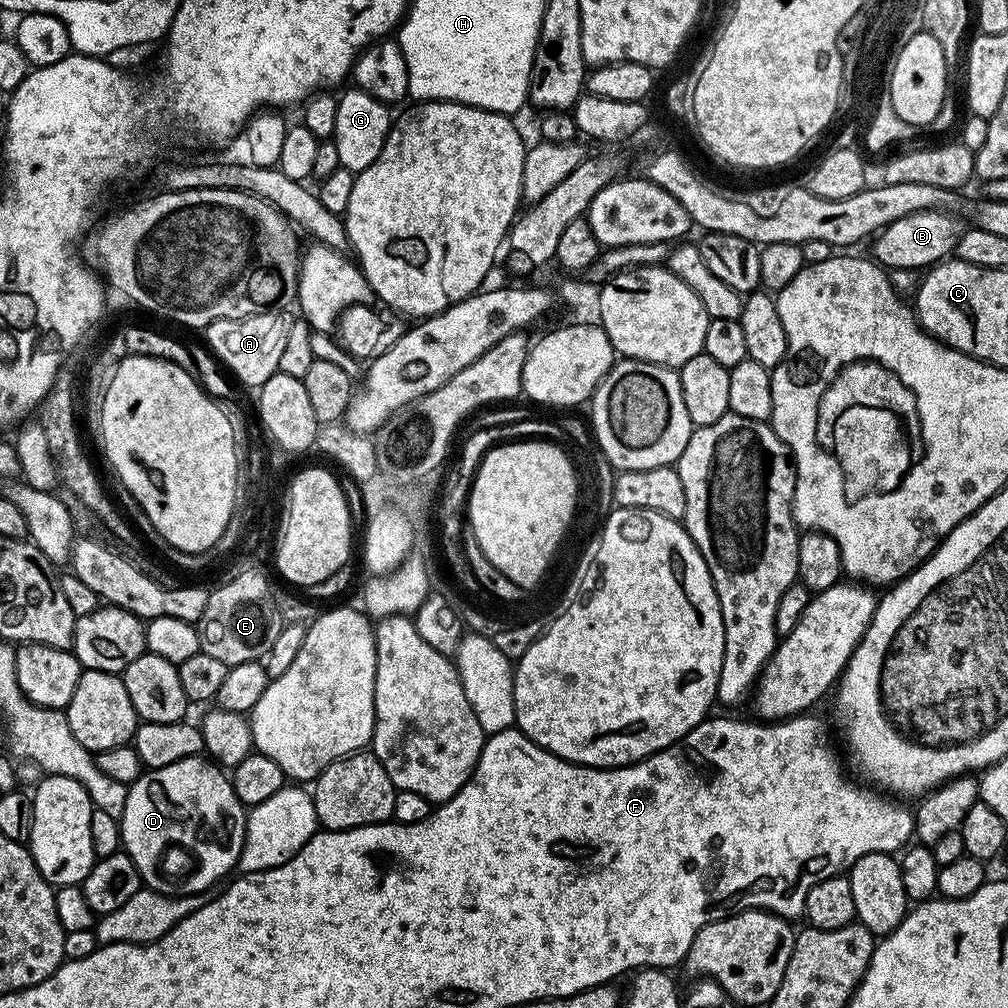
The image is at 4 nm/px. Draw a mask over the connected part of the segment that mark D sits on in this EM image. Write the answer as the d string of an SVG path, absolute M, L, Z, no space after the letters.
M199 755L187 756L178 762L174 762L170 766L141 771L139 778L133 780L132 783L128 785L126 806L122 810L119 821L120 842L123 851L127 852L130 859L134 862L134 866L138 866L138 874L140 875L143 887L160 892L166 896L182 897L194 895L196 892L207 892L215 889L215 884L218 883L223 876L229 875L228 877L231 877L233 875L234 869L240 862L242 846L244 845L244 831L246 830L248 818L245 804L238 798L238 794L234 794L234 786L232 785L229 773L225 771L221 765L213 762L211 759L205 758L203 755Z

